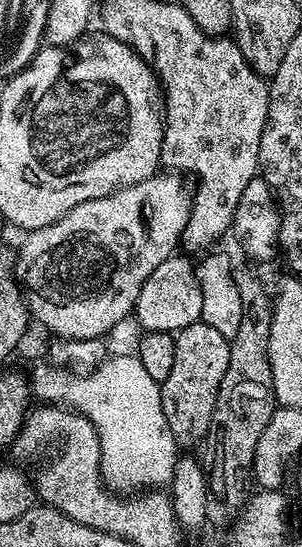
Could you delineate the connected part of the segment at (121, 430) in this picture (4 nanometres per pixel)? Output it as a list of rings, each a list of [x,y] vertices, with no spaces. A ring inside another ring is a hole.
[[[135,354],[111,356],[87,373],[43,362],[30,371],[31,394],[41,404],[67,405],[91,421],[100,442],[100,478],[109,491],[140,493],[171,484],[178,444],[166,425],[166,413],[162,413],[160,384],[142,369],[140,358]]]

